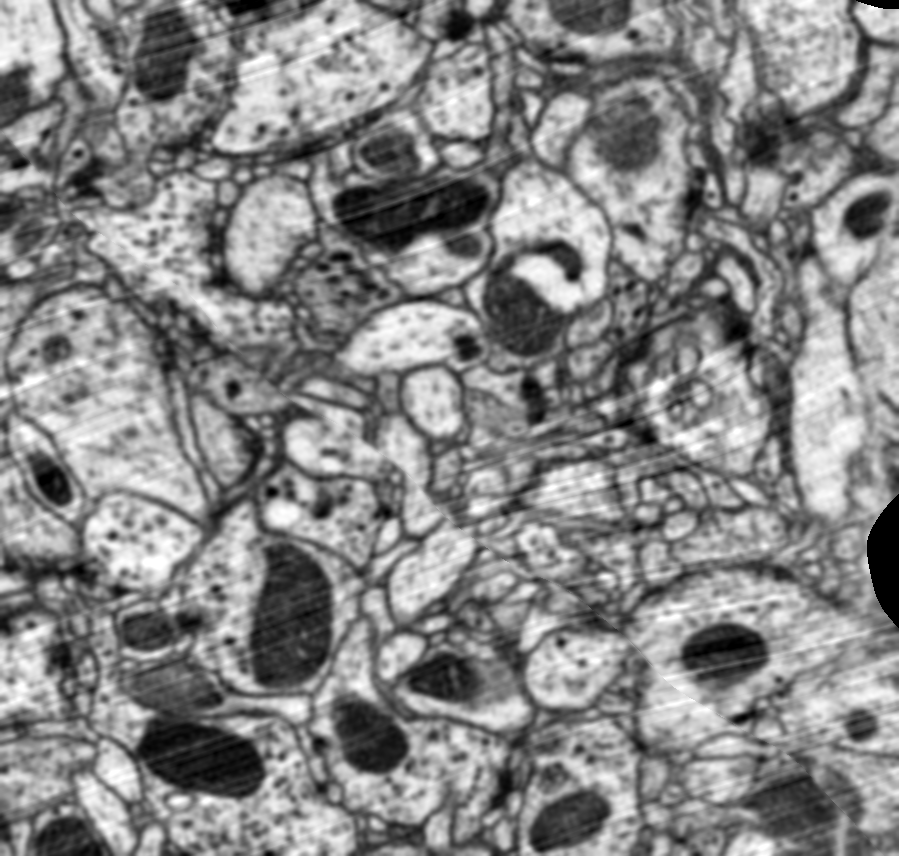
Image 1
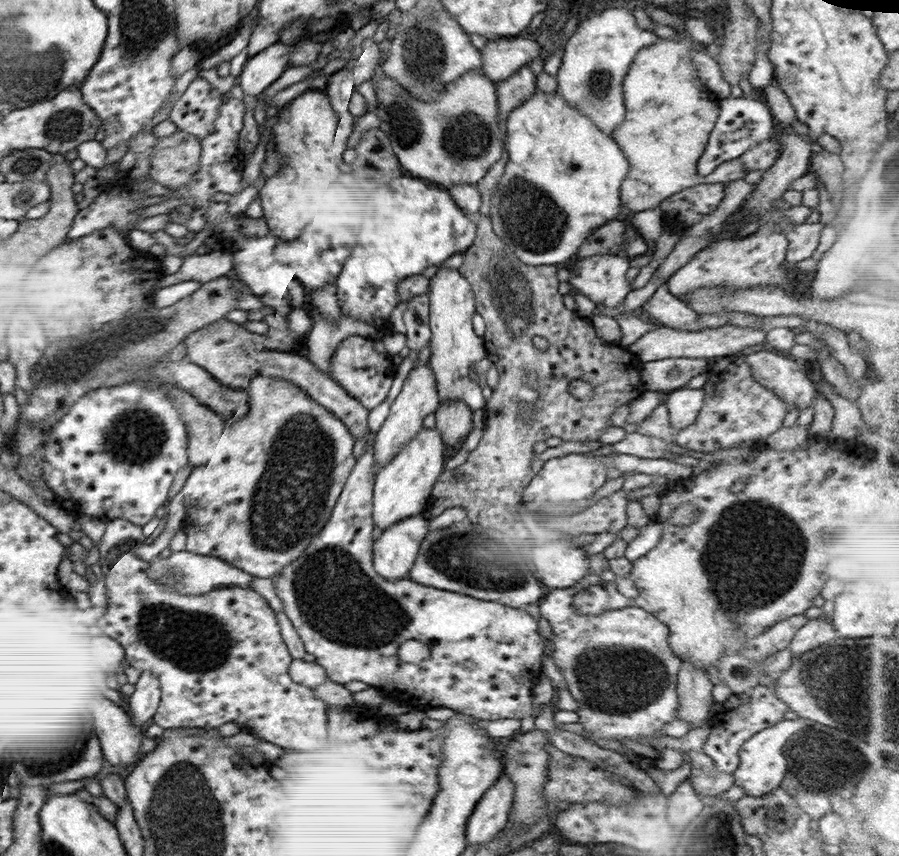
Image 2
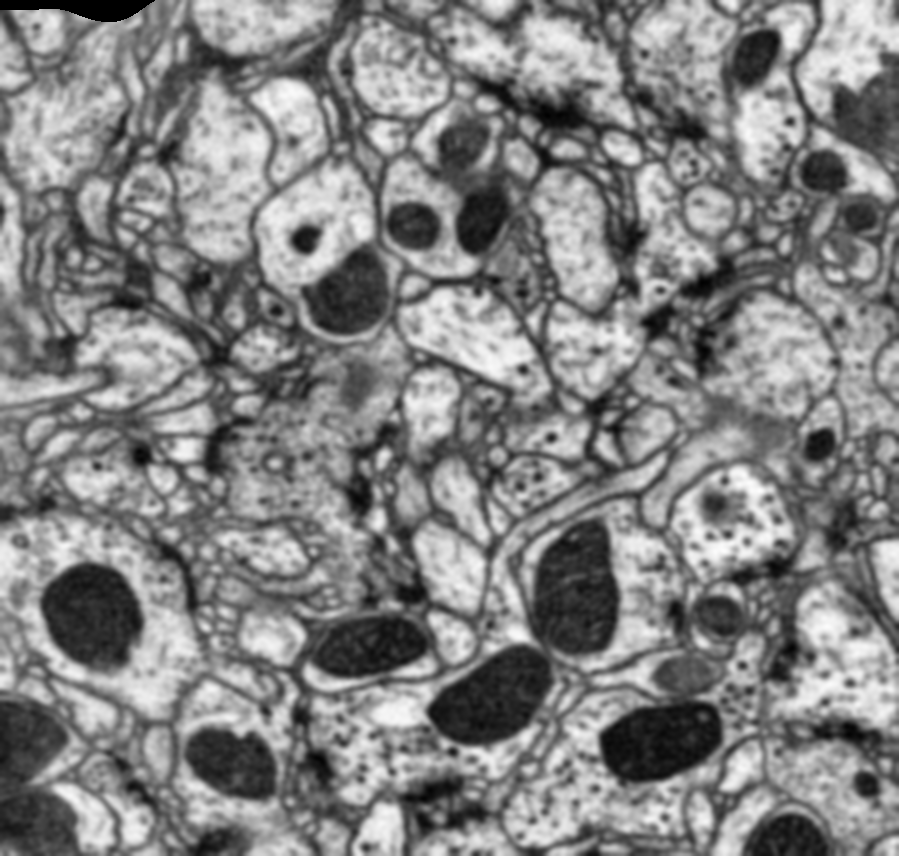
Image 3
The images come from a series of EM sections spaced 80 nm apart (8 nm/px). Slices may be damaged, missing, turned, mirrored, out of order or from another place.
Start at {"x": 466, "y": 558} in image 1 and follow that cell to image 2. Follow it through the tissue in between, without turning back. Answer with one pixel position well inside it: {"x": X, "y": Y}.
{"x": 405, "y": 485}

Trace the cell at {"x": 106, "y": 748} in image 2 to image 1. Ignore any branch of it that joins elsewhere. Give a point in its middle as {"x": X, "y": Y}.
{"x": 109, "y": 814}

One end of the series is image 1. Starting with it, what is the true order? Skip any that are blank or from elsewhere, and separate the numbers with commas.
1, 3, 2

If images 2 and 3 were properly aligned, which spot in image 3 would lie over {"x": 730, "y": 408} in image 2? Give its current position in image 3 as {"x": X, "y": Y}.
{"x": 120, "y": 483}

